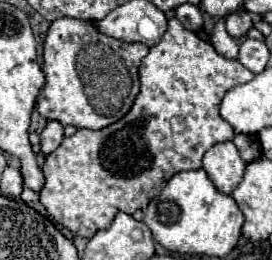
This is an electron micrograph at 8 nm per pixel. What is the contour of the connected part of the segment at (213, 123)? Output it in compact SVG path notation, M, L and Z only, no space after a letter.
M178 18L168 20L166 34L156 46L150 48L150 54L142 60L138 74L140 94L122 120L102 130L80 128L76 134L64 138L42 166L46 186L40 192L40 202L44 204L48 214L56 222L66 226L72 234L90 238L96 232L110 228L116 212L134 214L136 210L144 210L148 202L162 192L164 184L176 172L200 168L206 151L218 142L234 138L233 128L219 113L224 94L230 88L246 84L254 78L254 74L246 70L238 60L220 56L210 42L202 40L196 32L186 30Z

